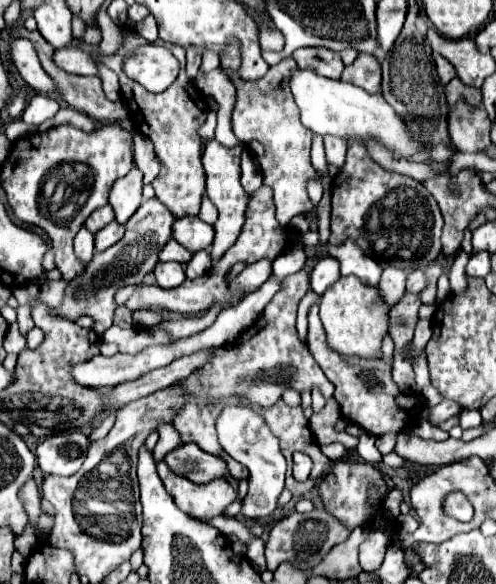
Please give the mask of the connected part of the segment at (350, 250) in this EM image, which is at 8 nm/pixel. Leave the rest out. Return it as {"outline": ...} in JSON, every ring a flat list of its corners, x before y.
{"outline":[[347,240,339,246,327,244,325,248,327,248,327,254,339,262,341,276,353,274,353,276,361,278,361,282,367,286,379,284,383,268,373,258,369,258,369,254,365,254,365,250,359,248,353,240]]}

